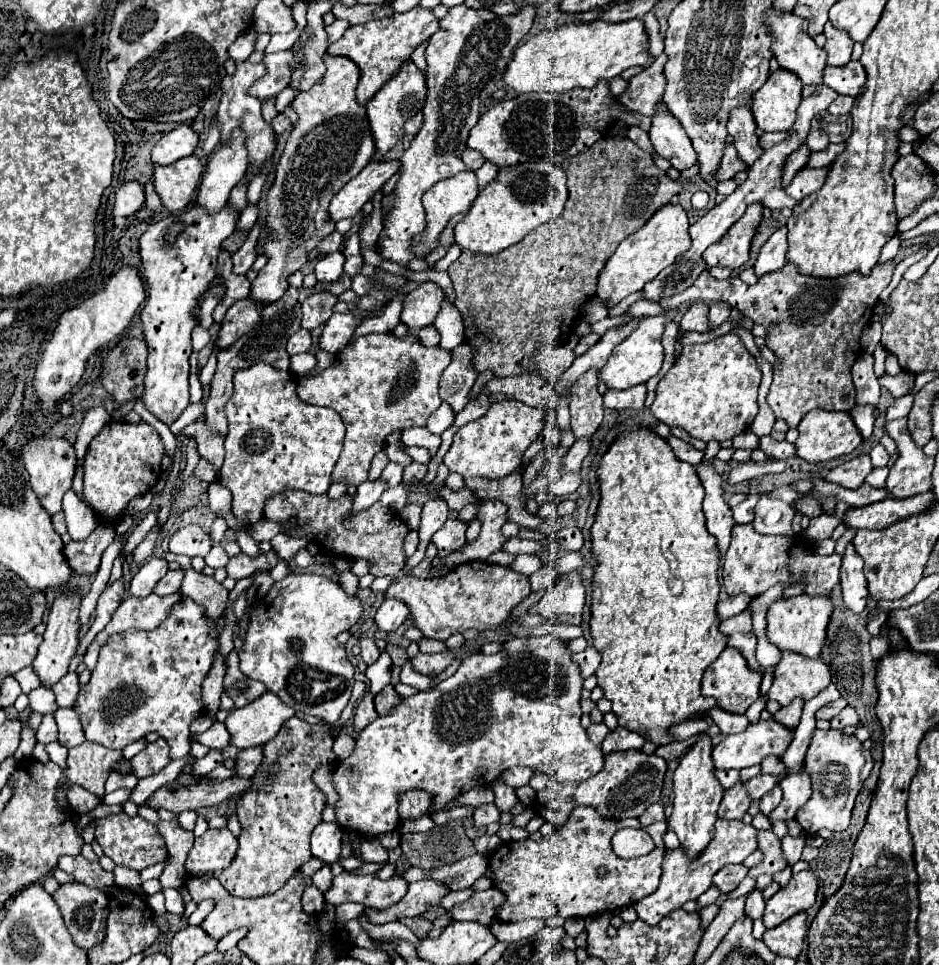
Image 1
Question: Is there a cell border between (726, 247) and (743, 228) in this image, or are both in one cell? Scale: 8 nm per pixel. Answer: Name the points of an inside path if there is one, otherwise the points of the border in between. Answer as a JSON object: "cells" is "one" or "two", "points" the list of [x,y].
{"cells":"one","points":[[734,237]]}

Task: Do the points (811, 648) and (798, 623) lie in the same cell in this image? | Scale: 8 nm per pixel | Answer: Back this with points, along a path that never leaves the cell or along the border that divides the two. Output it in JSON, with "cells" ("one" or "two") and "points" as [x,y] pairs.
{"cells":"one","points":[[806,636]]}

